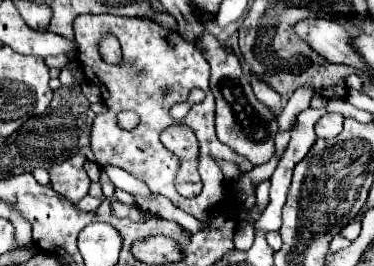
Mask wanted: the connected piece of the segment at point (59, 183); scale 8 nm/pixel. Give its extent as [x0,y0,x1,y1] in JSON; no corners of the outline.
[49,153,91,203]

